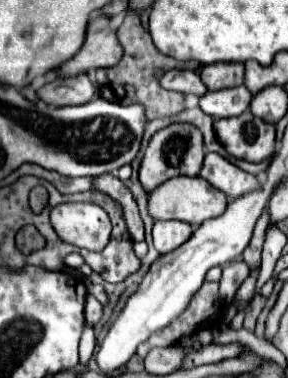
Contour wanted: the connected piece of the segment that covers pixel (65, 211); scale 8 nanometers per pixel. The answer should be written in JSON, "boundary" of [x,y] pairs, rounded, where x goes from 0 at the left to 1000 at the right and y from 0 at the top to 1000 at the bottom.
{"boundary":[[[233,534],[177,556],[177,587],[198,619],[274,656],[351,661],[378,640],[385,587],[365,556],[309,534]]]}

